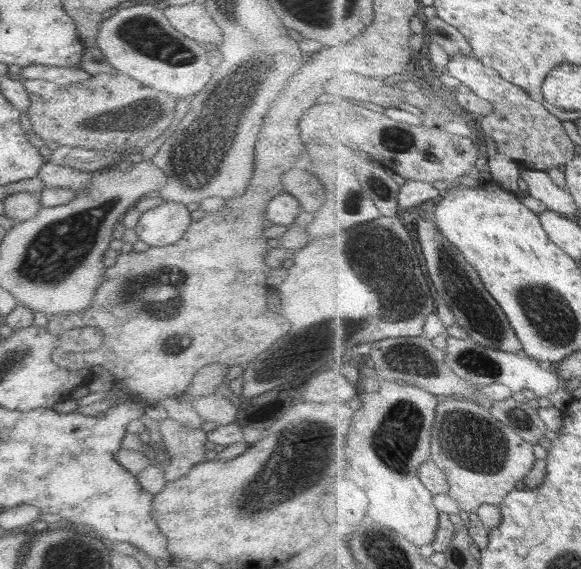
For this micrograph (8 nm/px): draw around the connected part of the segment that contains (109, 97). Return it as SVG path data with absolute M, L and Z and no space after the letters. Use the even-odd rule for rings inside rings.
M115 72L115 74L93 74L85 82L77 82L73 86L57 86L47 80L39 78L22 81L25 91L29 95L29 106L25 113L29 115L29 123L37 137L52 146L83 147L110 152L110 155L139 153L140 150L150 142L161 136L175 115L175 98L169 94L155 91L143 86L137 80L126 74ZM153 98L159 108L163 108L163 120L153 122L147 128L141 130L97 130L89 128L91 118L101 116L105 112L125 108L131 102Z

